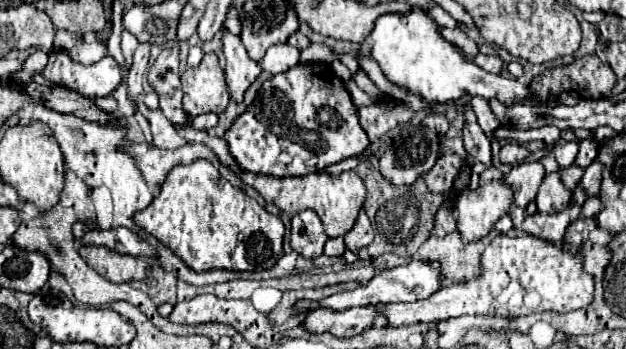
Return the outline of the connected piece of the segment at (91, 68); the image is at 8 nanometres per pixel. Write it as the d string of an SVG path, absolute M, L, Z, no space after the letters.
M56 53L62 81L86 97L106 97L122 81L122 69L114 57L104 57L94 65L74 63L64 53Z

